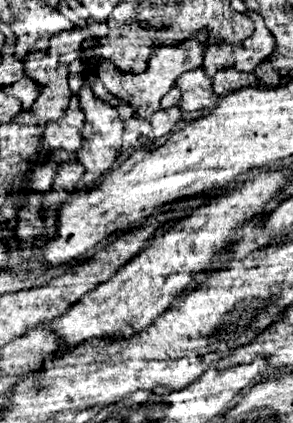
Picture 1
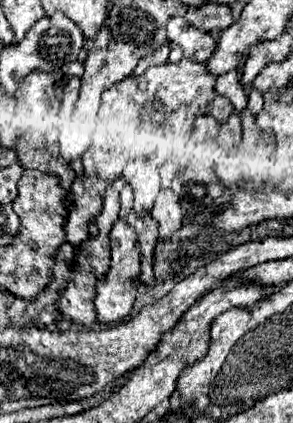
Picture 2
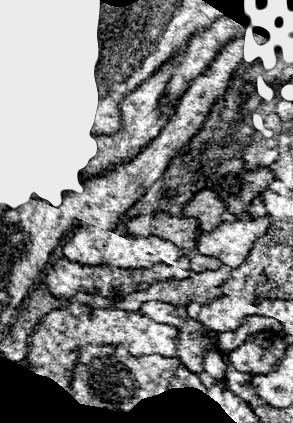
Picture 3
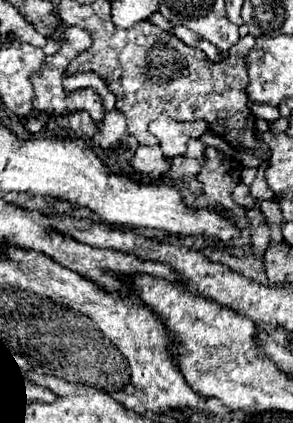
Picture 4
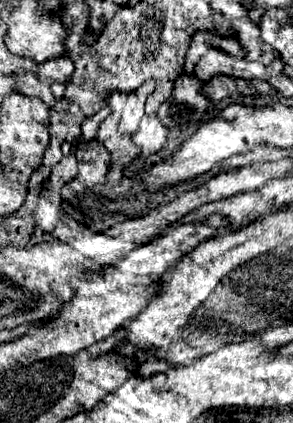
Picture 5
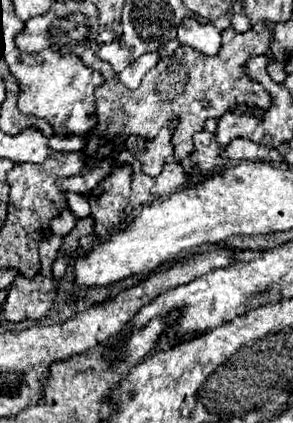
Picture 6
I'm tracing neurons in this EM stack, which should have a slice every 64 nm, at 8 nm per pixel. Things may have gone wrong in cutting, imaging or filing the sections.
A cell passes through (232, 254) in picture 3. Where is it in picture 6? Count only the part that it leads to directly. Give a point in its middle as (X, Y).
(153, 153)

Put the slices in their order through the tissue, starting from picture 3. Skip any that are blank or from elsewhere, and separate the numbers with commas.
3, 2, 5, 4, 6, 1

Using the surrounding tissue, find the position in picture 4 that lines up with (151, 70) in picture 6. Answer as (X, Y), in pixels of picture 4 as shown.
(189, 48)

